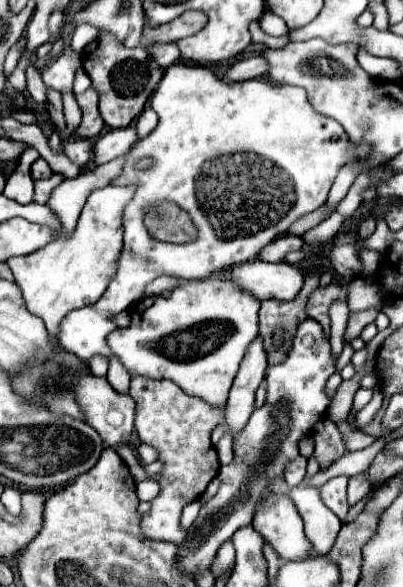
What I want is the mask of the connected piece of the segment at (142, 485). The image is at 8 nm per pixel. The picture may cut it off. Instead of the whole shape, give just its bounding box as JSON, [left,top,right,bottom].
[137,480,159,502]

